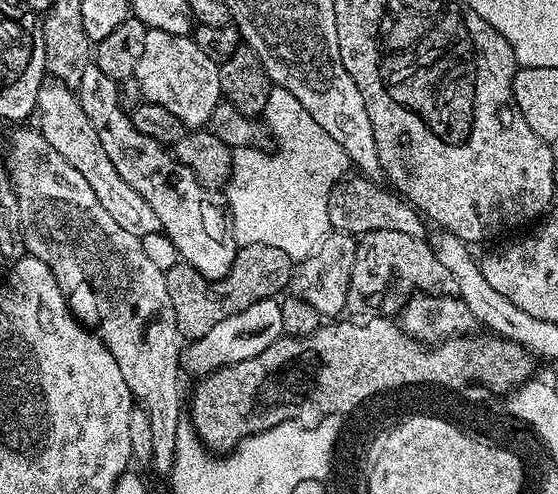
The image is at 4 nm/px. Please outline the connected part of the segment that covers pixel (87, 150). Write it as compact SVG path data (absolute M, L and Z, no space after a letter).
M47 80L38 92L37 117L36 125L44 139L48 139L48 143L52 143L52 147L56 147L56 151L60 151L60 155L64 155L64 159L68 159L68 163L72 163L72 167L76 167L76 171L88 179L88 187L92 187L92 191L96 191L96 199L100 199L100 207L104 207L104 211L108 211L108 215L112 215L112 219L116 219L124 231L132 231L132 235L143 237L161 230L162 224L160 219L156 219L152 207L148 207L142 196L132 191L124 179L120 179L120 171L112 167L112 159L108 159L104 147L100 147L96 127L92 127L88 115L84 115L84 107L78 102L78 94L73 88L57 80Z

